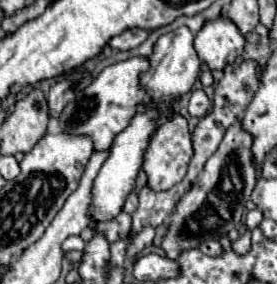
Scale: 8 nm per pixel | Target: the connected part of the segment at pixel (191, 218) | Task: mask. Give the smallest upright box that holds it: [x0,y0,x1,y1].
[161,121,257,259]

